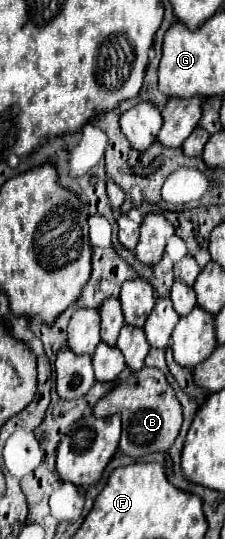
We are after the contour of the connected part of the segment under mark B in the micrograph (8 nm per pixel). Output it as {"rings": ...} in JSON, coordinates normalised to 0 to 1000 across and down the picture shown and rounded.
{"rings":[[[636,683],[618,690],[582,690],[573,701],[511,716],[476,735],[458,735],[422,757],[413,768],[431,776],[467,776],[493,768],[538,768],[547,776],[547,801],[529,831],[547,842],[618,850],[680,839],[733,839],[787,813],[804,798],[804,750],[778,738],[769,720],[751,716],[733,694],[707,683]]]}

